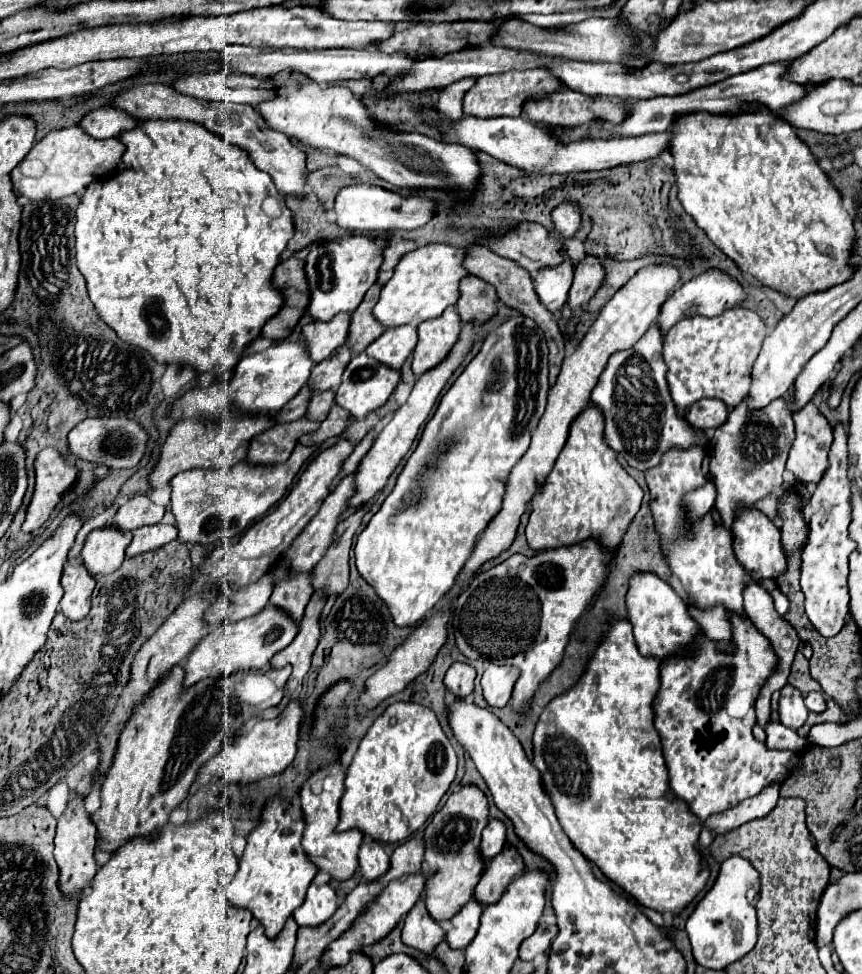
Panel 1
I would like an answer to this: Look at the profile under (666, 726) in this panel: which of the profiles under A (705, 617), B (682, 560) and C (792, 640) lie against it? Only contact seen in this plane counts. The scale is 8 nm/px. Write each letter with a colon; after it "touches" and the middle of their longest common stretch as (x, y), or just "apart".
A: touches (716, 641)
B: touches (735, 612)
C: touches (771, 645)

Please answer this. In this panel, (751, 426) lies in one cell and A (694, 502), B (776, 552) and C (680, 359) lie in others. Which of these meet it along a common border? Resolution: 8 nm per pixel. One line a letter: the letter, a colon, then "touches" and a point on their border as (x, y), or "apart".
A: touches (715, 490)
B: touches (735, 512)
C: touches (738, 403)

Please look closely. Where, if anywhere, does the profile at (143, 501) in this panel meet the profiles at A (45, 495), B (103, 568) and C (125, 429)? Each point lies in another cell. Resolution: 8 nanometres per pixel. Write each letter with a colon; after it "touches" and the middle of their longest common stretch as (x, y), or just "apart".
A: apart
B: touches (120, 530)
C: apart

